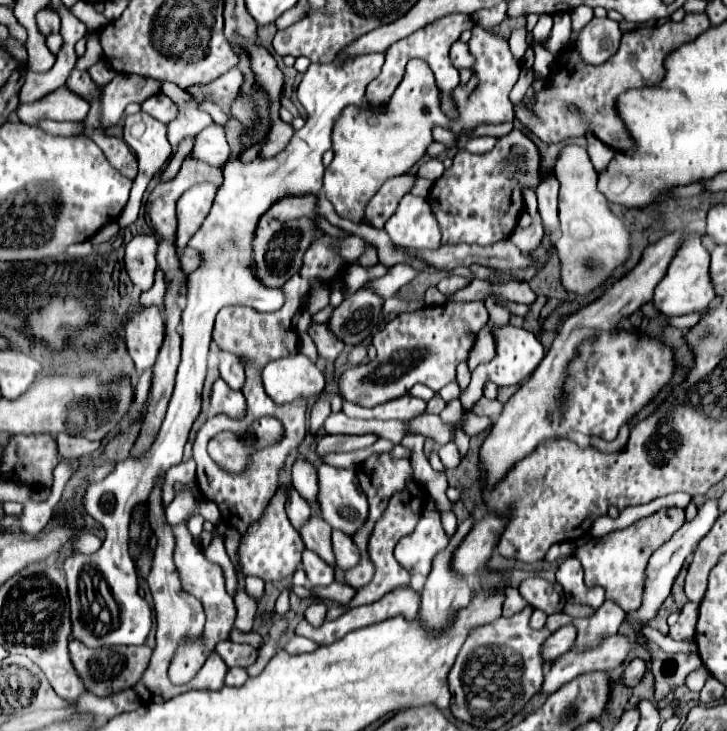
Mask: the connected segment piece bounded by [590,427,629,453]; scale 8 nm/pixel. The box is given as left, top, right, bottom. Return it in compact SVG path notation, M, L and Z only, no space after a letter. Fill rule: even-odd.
M623 427L617 435L615 441L605 441L600 437L591 436L590 442L593 447L597 447L601 453L619 453L623 451L623 447L627 445L627 437L629 437L629 427Z

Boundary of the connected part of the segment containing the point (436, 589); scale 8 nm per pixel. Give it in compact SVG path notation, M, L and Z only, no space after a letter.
M469 515L467 521L463 521L463 523L457 525L457 531L449 537L449 545L447 545L441 553L437 553L435 559L433 559L431 573L429 573L427 583L425 583L425 589L423 589L423 593L421 593L421 613L419 613L421 621L423 621L425 627L429 627L429 629L435 629L435 631L437 631L437 629L443 629L445 625L449 625L449 623L453 621L453 617L455 617L455 611L461 609L461 607L465 607L465 605L469 603L469 599L471 599L471 589L469 589L469 585L467 585L467 579L461 577L459 573L451 571L453 553L455 553L455 549L459 547L459 543L463 541L463 537L469 533L471 527L473 527L473 515Z

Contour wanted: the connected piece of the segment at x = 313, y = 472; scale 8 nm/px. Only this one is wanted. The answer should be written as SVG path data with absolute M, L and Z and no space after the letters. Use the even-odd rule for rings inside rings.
M297 459L293 463L293 469L291 469L291 475L293 475L293 487L311 503L311 509L313 513L319 511L319 507L315 505L315 493L317 493L317 469L313 463L309 463L307 459Z

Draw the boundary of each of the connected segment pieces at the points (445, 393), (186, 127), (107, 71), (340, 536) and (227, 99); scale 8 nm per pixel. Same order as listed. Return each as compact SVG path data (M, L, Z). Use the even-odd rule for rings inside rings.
M457 381L449 383L443 387L439 392L439 396L445 401L449 402L453 399L459 398L461 395L461 389Z
M162 82L161 92L167 95L177 108L180 108L179 116L167 125L169 143L173 149L178 147L183 137L195 137L210 124L207 117L203 115L203 111L199 109L198 102L193 100L194 96L184 91L174 83ZM173 131L175 131L175 135L173 135Z
M101 59L99 63L95 63L95 65L89 69L89 75L91 75L91 79L101 87L101 85L111 83L111 79L113 79L117 73L111 69L111 65L109 65L105 59Z
M333 529L331 543L333 543L333 555L335 555L337 569L351 569L351 565L355 565L355 561L359 561L359 553L349 535Z
M233 67L233 69L227 71L223 77L215 79L211 85L187 89L187 91L191 91L197 101L203 101L205 97L213 97L213 101L215 101L217 105L221 105L223 111L229 113L229 105L231 105L233 97L239 93L243 81L245 81L245 75L243 75L237 67Z

